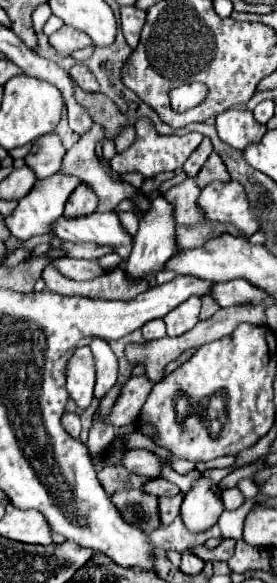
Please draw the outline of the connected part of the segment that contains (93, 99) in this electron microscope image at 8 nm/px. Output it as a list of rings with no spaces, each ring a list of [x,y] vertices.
[[[72,80],[72,84],[74,84],[76,102],[88,110],[88,114],[92,116],[94,122],[100,122],[106,128],[106,138],[114,140],[120,126],[126,124],[126,118],[118,112],[116,104],[112,100],[108,100],[108,96],[104,96],[102,92],[84,92],[74,80]]]

